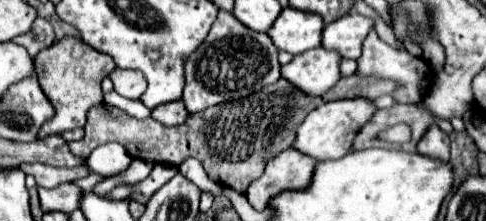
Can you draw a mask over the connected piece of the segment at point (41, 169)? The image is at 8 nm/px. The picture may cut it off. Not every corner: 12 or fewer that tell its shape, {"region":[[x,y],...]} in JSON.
{"region":[[23,164],[37,186],[55,188],[77,182],[91,174],[87,164],[53,168],[45,164]]}

